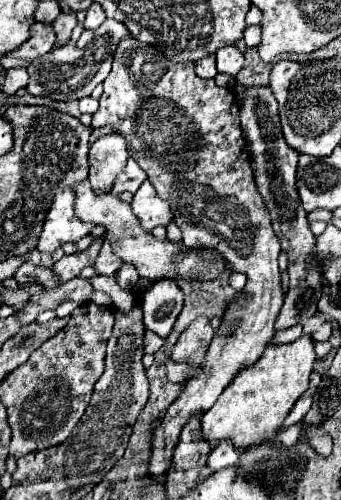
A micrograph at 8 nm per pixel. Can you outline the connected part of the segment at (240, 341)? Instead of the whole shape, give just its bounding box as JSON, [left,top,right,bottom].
[93,36,283,482]

